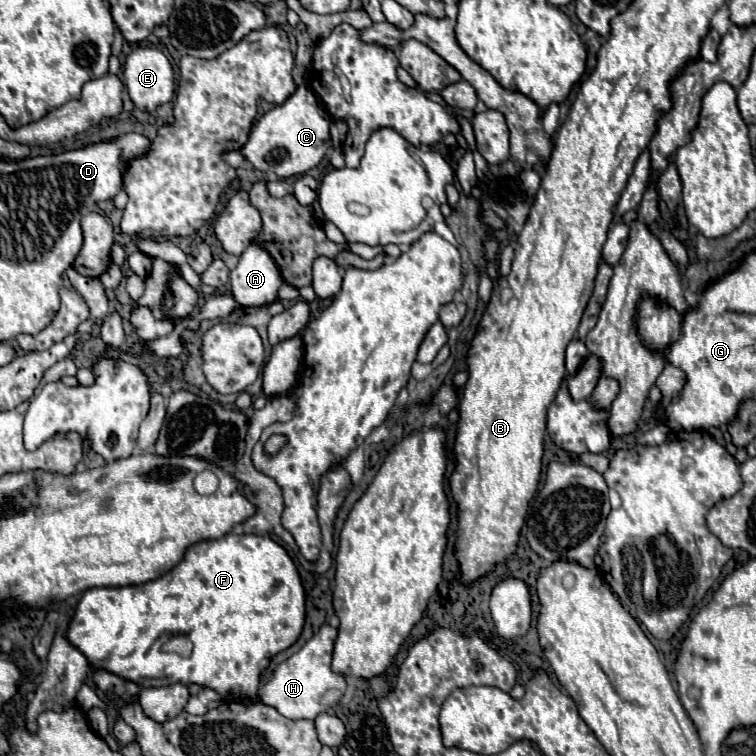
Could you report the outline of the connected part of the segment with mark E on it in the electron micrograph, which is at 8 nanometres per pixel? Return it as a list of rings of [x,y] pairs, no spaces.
[[[136,47],[126,55],[122,73],[132,103],[142,111],[154,111],[174,97],[172,65],[154,47]]]

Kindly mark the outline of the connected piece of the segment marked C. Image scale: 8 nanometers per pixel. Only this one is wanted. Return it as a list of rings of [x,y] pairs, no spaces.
[[[302,85],[294,91],[294,95],[286,99],[284,105],[272,107],[252,125],[250,137],[246,145],[240,149],[240,153],[258,171],[264,173],[272,171],[282,179],[302,175],[322,161],[330,145],[328,127],[330,127],[330,119],[324,105],[308,85]]]

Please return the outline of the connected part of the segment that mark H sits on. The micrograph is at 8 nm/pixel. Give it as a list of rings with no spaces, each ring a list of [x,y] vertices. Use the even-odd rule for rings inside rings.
[[[322,625],[320,631],[298,653],[294,653],[274,669],[270,681],[260,687],[258,699],[266,705],[272,705],[280,715],[288,719],[314,719],[318,713],[338,703],[346,689],[346,679],[344,675],[332,673],[330,669],[334,641],[336,629],[332,629],[330,625]]]

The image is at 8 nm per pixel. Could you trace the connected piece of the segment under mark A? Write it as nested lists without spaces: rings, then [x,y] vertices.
[[[252,243],[240,255],[238,265],[230,271],[234,301],[244,307],[260,307],[276,301],[282,283],[284,279],[276,261],[258,243]]]

